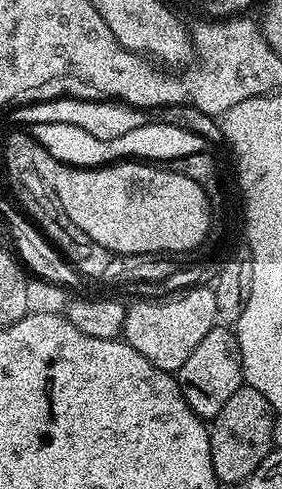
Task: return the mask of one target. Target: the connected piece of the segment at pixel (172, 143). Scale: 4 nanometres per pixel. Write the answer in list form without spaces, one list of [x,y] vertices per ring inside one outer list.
[[[58,121],[46,125],[33,125],[29,132],[56,164],[66,165],[71,169],[94,169],[120,161],[150,161],[158,165],[161,162],[173,161],[174,158],[201,154],[209,147],[200,135],[189,133],[189,129],[160,123],[141,125],[141,129],[133,129],[122,137],[113,137],[113,141],[101,141],[90,133],[85,133],[85,129],[77,129],[77,125],[65,125]]]

